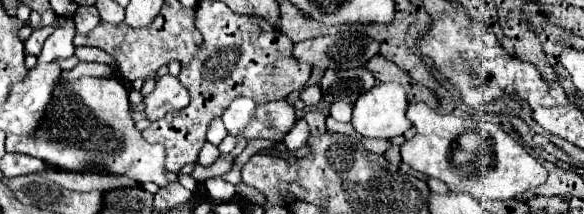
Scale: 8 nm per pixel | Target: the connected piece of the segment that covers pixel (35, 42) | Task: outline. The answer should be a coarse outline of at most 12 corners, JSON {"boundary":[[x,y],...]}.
{"boundary":[[59,16],[53,24],[33,30],[25,42],[25,52],[39,56],[45,38],[59,26]]}

